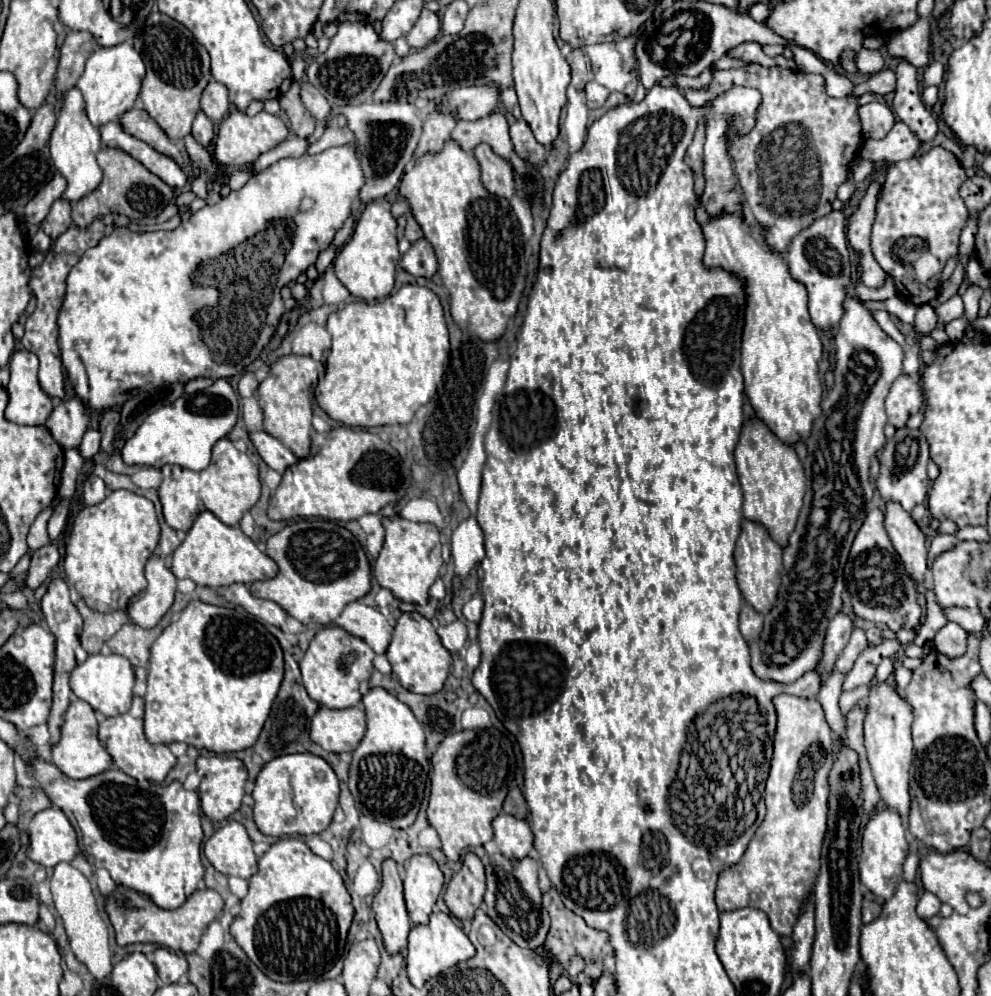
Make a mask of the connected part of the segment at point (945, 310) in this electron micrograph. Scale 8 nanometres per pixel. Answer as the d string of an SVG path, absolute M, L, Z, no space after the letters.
M954 294L952 298L948 298L948 300L942 302L940 306L936 306L936 314L938 314L938 322L940 322L940 324L948 324L948 322L960 318L962 312L964 312L962 294Z

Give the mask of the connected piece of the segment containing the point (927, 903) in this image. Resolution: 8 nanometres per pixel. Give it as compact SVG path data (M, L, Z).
M924 892L922 898L918 901L918 916L920 918L931 918L935 914L939 913L941 902L937 896L930 894L930 892Z

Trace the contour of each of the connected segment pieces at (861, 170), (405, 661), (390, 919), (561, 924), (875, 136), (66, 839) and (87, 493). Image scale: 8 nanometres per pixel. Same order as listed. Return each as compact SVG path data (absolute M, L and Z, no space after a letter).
M861 160L861 162L855 167L850 169L851 178L855 180L855 182L861 182L866 179L872 173L872 162L868 160Z
M406 612L398 618L398 624L396 624L394 636L392 636L392 644L388 646L386 656L392 664L394 674L400 680L400 684L406 690L416 692L416 694L436 694L436 692L440 692L446 678L448 678L450 664L452 664L452 656L442 646L440 636L436 634L432 622L418 612Z
M386 860L382 866L382 888L374 896L372 910L376 914L378 928L384 936L384 946L388 954L398 954L406 948L406 940L410 934L410 918L404 904L402 880L394 860Z
M552 888L550 892L544 894L544 908L548 910L550 918L552 918L552 926L550 926L550 932L548 932L548 938L546 938L546 950L552 952L552 956L562 964L562 966L568 966L568 960L570 956L578 954L586 960L586 970L584 974L590 976L592 980L598 980L602 976L602 956L604 952L608 950L608 934L606 932L600 932L600 930L594 930L590 928L580 916L576 916L572 910L568 910L564 904L562 904L562 898L560 894L556 892L556 888Z
M870 102L858 108L858 114L862 120L864 138L872 138L872 140L882 140L896 122L892 110L880 102Z
M52 806L38 812L30 826L28 858L42 866L56 866L60 862L72 862L78 854L78 836L66 814Z
M96 474L88 476L88 480L84 482L82 488L82 500L84 504L92 506L92 504L100 504L106 498L106 484L102 478L98 478Z

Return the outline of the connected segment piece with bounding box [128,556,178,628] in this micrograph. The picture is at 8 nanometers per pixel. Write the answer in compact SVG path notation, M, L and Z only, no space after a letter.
M152 556L148 560L148 564L146 564L146 580L148 580L148 586L140 594L136 594L132 598L128 612L130 612L130 620L136 622L138 626L142 626L142 628L154 628L160 622L160 618L170 610L170 606L174 602L174 592L176 592L176 582L178 580L168 570L166 560L162 556Z

